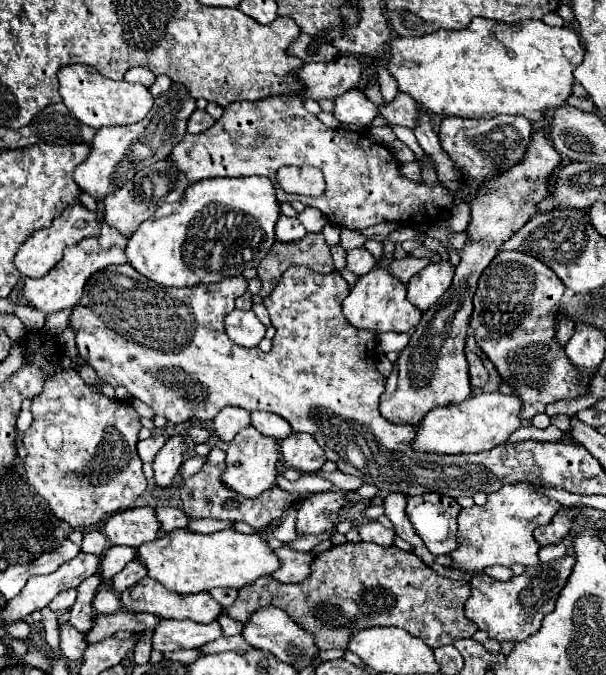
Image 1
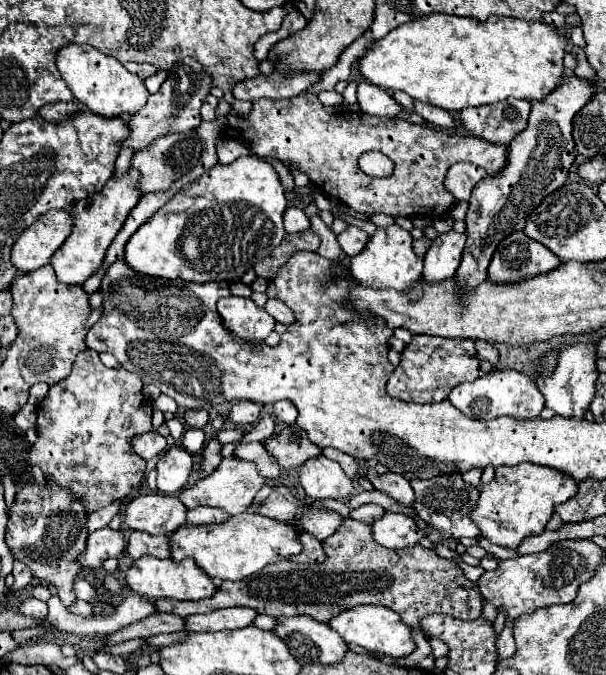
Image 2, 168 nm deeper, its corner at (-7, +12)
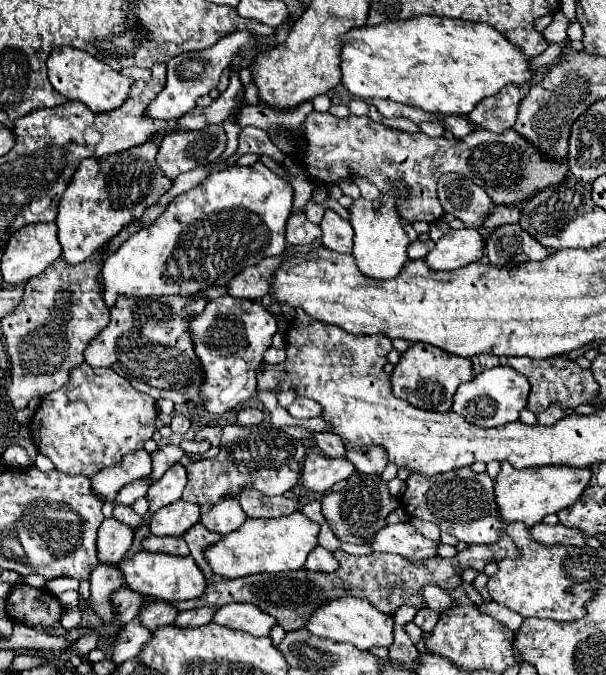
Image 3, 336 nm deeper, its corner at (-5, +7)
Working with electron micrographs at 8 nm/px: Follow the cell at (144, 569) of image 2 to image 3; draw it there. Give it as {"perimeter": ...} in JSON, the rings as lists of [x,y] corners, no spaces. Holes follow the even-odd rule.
{"perimeter":[[[140,549],[136,553],[132,553],[130,557],[124,557],[118,567],[124,573],[126,585],[146,597],[158,599],[158,601],[188,601],[188,599],[196,599],[204,593],[208,581],[202,575],[202,571],[198,569],[198,565],[194,563],[194,559],[188,557],[176,557],[170,553],[148,553],[146,549]]]}

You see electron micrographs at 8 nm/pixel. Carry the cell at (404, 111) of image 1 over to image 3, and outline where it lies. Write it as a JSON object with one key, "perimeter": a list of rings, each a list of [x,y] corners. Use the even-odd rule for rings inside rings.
{"perimeter":[[[456,115],[446,117],[446,119],[444,119],[444,127],[446,127],[448,131],[452,131],[452,135],[454,135],[456,139],[462,139],[462,137],[466,137],[468,133],[474,131],[474,125],[468,121],[468,117],[456,117]]]}

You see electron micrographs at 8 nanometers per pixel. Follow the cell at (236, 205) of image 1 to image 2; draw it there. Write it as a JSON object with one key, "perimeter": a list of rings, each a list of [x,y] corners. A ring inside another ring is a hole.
{"perimeter":[[[242,156],[232,164],[216,164],[184,190],[176,192],[146,224],[142,224],[126,244],[124,260],[142,274],[160,278],[182,278],[190,282],[240,280],[258,260],[266,258],[286,236],[282,214],[288,206],[278,172],[258,156]]]}

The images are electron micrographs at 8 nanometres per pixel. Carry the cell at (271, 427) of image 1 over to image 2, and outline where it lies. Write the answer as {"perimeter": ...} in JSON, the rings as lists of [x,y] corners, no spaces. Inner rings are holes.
{"perimeter":[[[280,400],[278,404],[272,404],[272,414],[282,424],[294,424],[298,410],[294,408],[294,404],[290,404],[290,400]]]}

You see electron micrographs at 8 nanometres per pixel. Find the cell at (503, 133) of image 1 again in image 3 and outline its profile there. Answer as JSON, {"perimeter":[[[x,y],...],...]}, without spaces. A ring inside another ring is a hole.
{"perimeter":[[[508,85],[504,93],[496,93],[496,97],[486,97],[468,113],[468,119],[482,129],[502,133],[504,129],[512,129],[516,123],[518,105],[522,101],[522,91],[516,85]]]}

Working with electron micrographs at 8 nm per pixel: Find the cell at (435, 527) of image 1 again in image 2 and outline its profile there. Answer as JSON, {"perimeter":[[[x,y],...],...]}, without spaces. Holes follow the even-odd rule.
{"perimeter":[[[458,474],[436,476],[430,480],[412,480],[410,484],[412,484],[414,494],[416,494],[416,500],[414,500],[416,514],[426,524],[430,524],[434,530],[438,530],[444,540],[460,540],[464,536],[470,536],[470,538],[480,536],[480,530],[470,520],[470,510],[474,508],[476,500],[478,500],[478,490],[468,486],[462,480],[462,476],[458,476]]]}

